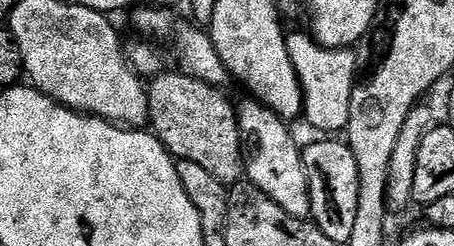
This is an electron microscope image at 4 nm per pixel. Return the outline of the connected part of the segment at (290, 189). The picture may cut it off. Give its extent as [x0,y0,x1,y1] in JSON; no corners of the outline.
[237,98,311,220]

